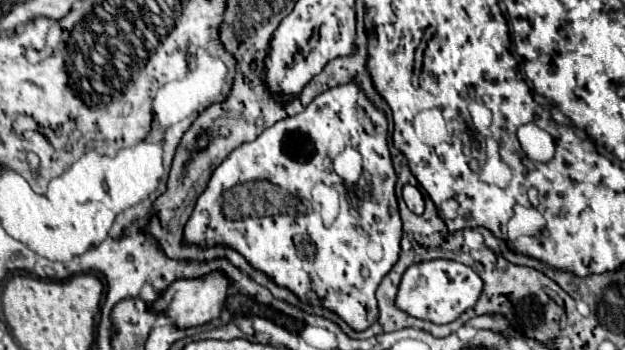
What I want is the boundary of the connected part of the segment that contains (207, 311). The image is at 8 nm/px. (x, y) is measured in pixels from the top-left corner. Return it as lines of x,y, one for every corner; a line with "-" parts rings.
211,271
197,279
179,279
169,289
163,291
163,301
155,301
153,307
169,315
175,321
175,325
183,329
203,325
221,317
221,311
225,309
227,303
229,287
231,287
231,279
223,271

